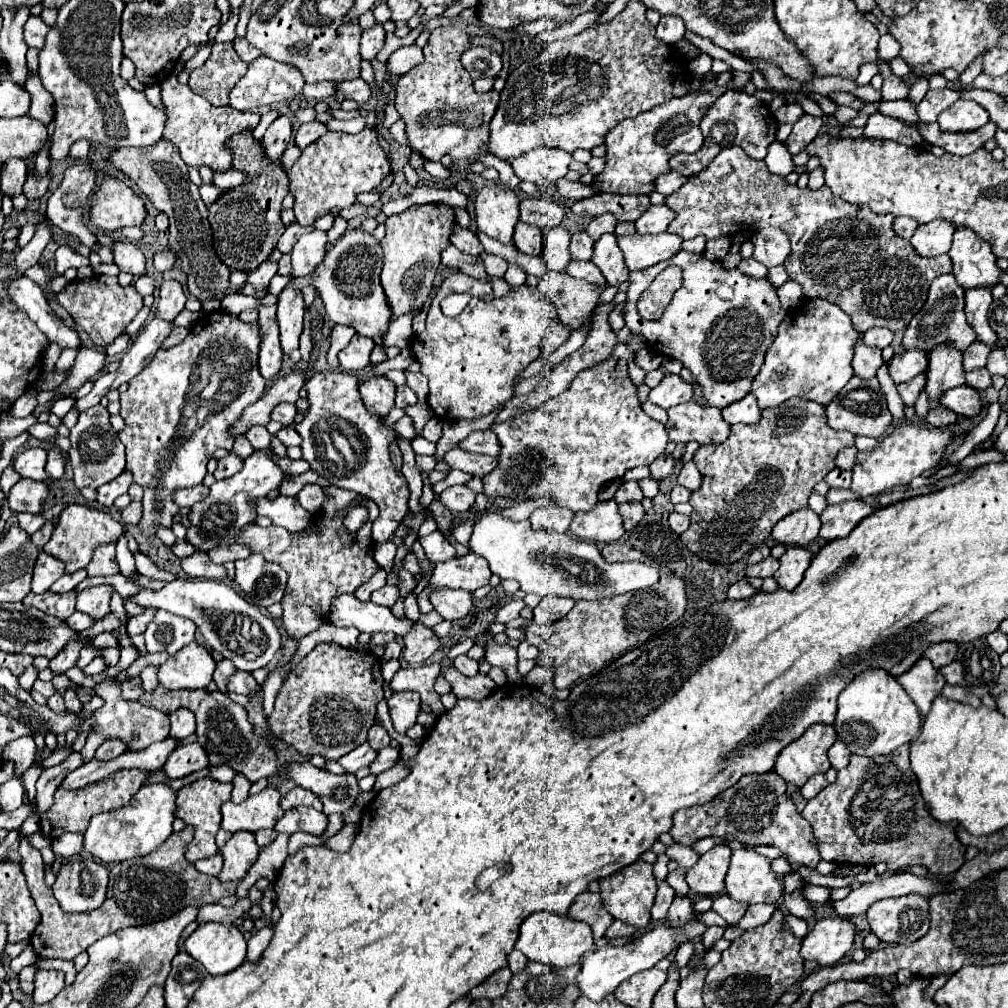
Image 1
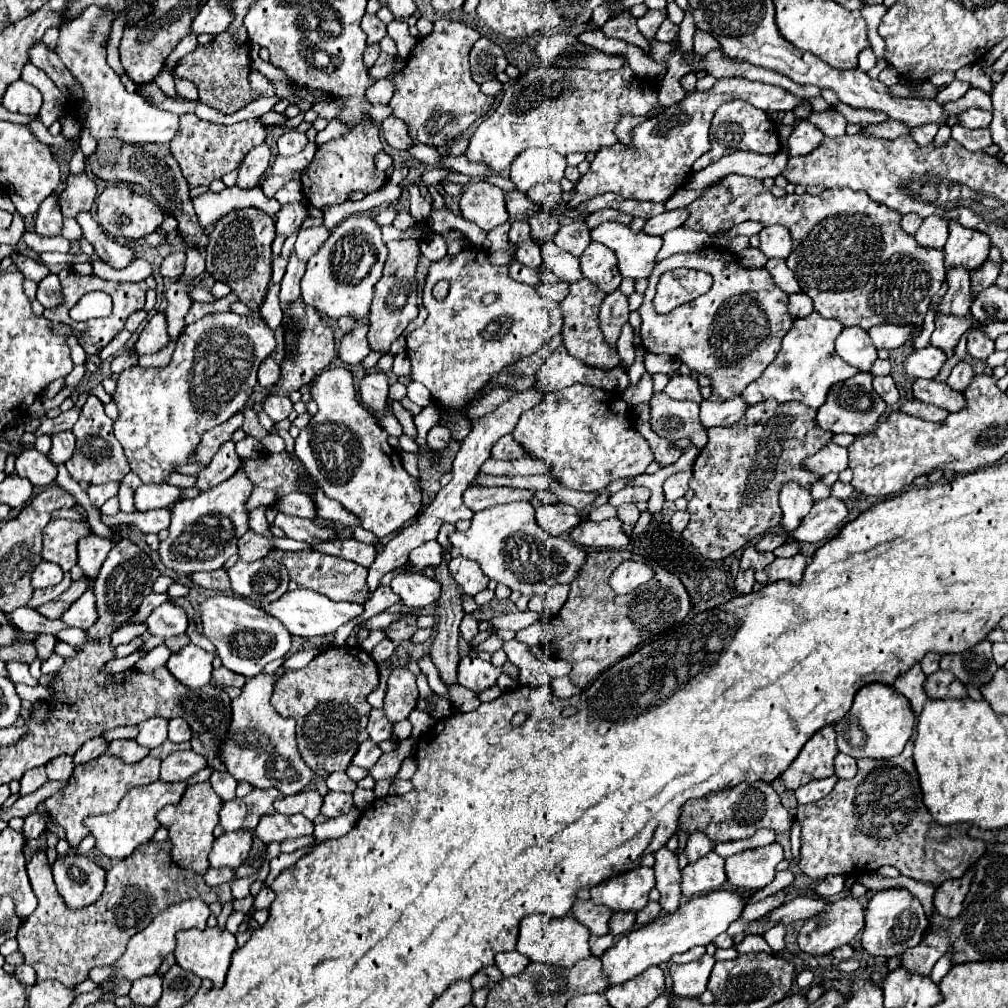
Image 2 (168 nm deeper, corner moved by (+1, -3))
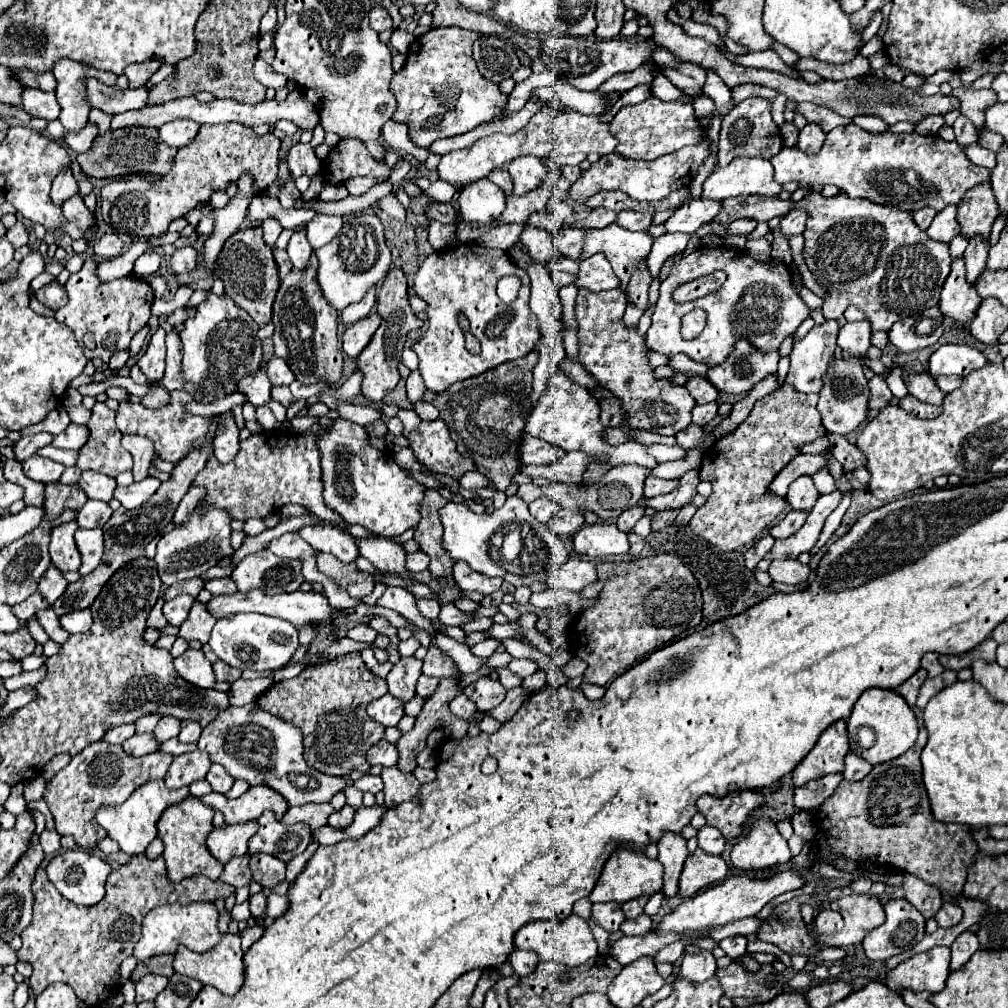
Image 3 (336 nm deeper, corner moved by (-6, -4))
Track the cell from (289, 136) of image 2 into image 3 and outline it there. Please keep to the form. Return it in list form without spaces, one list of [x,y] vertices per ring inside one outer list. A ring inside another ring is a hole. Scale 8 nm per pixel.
[[[296,142],[286,156],[288,168],[292,172],[292,176],[300,176],[300,174],[308,174],[308,176],[316,176],[320,172],[320,160],[316,158],[314,150],[310,144],[302,144]]]

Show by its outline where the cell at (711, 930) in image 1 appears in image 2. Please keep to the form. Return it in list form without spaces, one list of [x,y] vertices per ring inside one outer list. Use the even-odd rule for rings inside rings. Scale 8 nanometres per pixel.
[[[703,955],[697,961],[691,961],[687,965],[671,965],[669,973],[673,977],[673,993],[679,997],[699,997],[707,989],[709,973],[715,965],[715,959],[711,955]]]

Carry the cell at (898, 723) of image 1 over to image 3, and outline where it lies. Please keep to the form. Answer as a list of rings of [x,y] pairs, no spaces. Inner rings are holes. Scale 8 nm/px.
[[[870,688],[866,690],[848,718],[848,738],[850,738],[850,752],[862,756],[872,766],[894,760],[902,756],[918,738],[918,722],[912,708],[896,694],[894,690],[880,690]]]

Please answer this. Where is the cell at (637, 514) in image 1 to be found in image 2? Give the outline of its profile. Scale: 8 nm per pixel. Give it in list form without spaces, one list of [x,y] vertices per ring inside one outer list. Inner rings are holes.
[[[625,503],[617,507],[617,519],[623,523],[623,531],[629,535],[633,531],[633,525],[639,519],[639,509],[633,503]]]

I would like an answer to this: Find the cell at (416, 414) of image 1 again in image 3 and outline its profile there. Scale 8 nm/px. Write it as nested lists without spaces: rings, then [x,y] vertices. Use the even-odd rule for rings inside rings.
[[[418,370],[410,372],[410,376],[406,378],[406,392],[408,392],[410,404],[414,404],[416,400],[420,400],[422,394],[424,394],[424,390],[426,390],[426,386],[424,386],[424,382],[422,382],[420,372],[418,372]]]

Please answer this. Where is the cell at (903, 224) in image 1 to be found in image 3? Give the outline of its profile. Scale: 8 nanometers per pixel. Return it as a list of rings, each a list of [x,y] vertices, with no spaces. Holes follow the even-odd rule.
[[[922,208],[922,210],[916,210],[914,212],[914,222],[920,226],[920,230],[926,230],[932,222],[932,218],[936,216],[936,210],[932,208]]]

